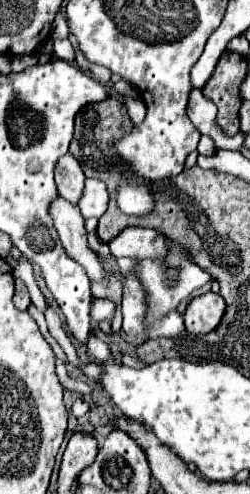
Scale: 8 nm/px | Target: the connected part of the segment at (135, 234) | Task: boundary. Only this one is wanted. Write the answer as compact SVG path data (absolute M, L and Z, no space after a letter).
M130 226L130 228L124 228L120 236L116 236L110 242L110 248L116 256L128 256L138 260L156 258L156 256L164 256L166 238L156 230Z

